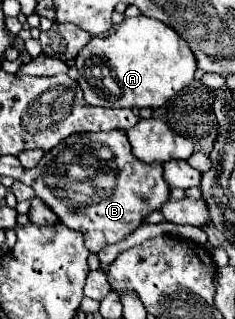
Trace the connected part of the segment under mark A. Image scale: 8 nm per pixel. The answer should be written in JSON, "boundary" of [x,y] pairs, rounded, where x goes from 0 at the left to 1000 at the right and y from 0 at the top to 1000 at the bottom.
{"boundary":[[[583,50],[532,56],[515,75],[489,75],[455,113],[404,113],[319,182],[319,207],[336,219],[336,270],[362,295],[362,313],[387,332],[438,339],[677,339],[719,307],[736,307],[770,276],[821,257],[821,232],[838,219],[830,176],[787,144],[779,119],[753,119],[753,100],[719,94],[694,69],[651,56]]]}

